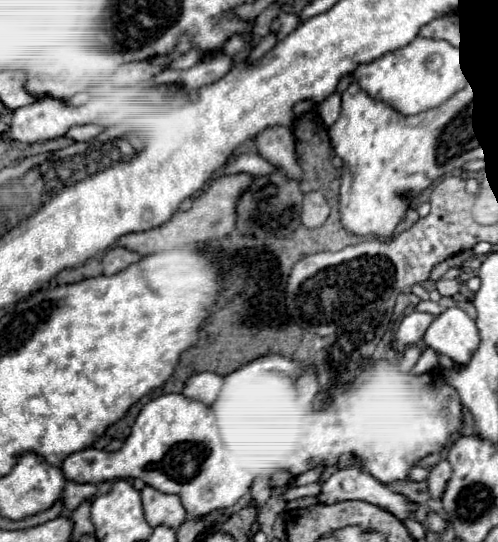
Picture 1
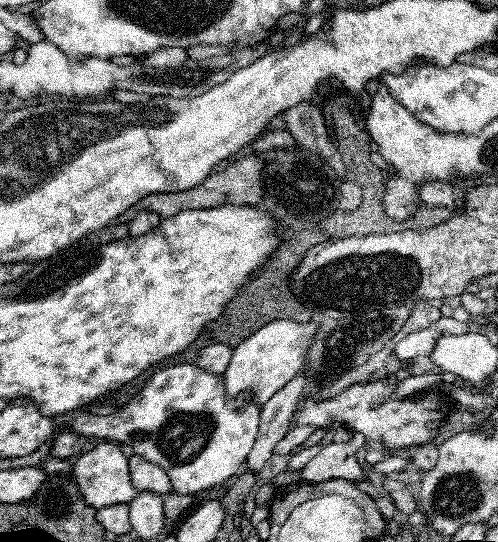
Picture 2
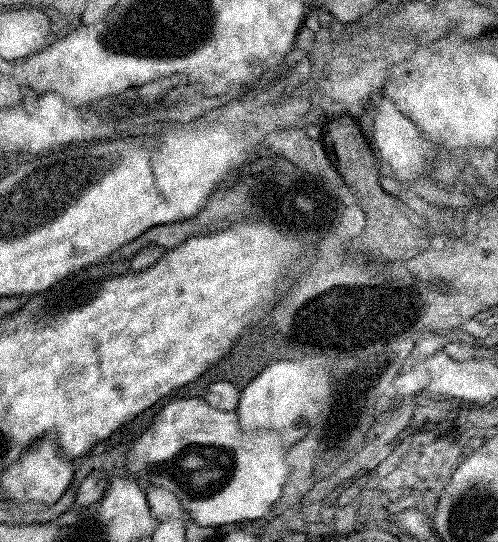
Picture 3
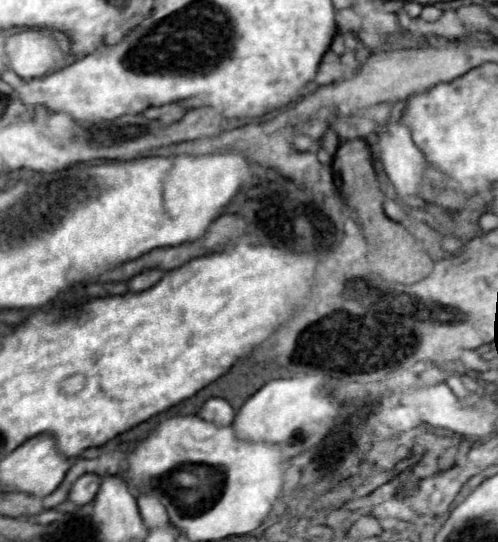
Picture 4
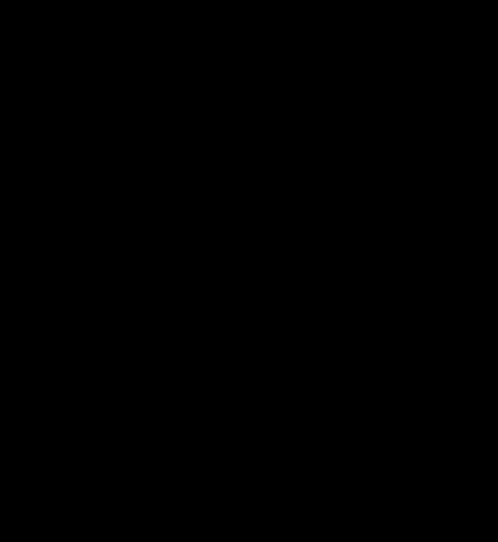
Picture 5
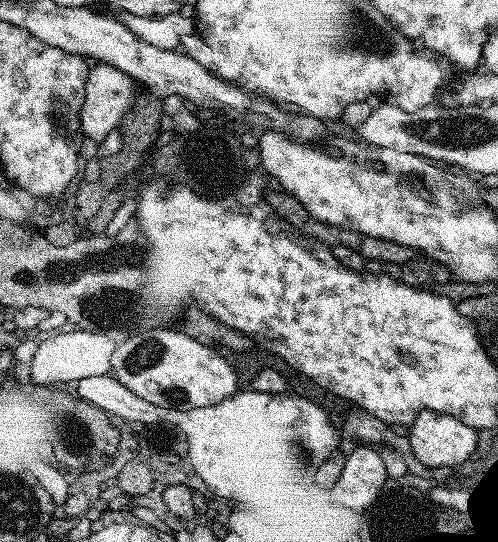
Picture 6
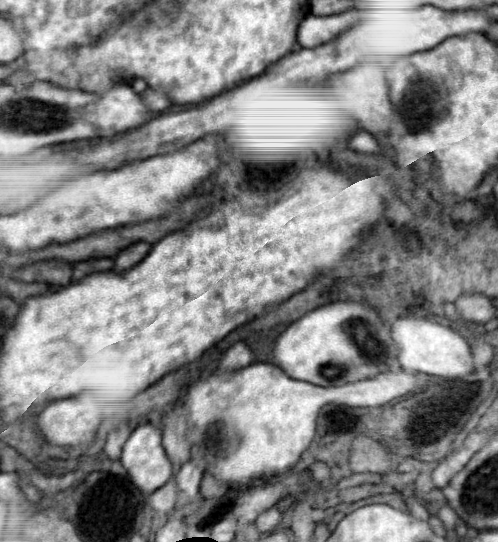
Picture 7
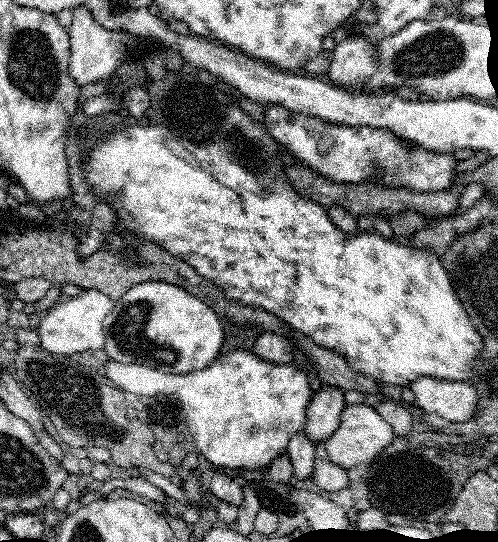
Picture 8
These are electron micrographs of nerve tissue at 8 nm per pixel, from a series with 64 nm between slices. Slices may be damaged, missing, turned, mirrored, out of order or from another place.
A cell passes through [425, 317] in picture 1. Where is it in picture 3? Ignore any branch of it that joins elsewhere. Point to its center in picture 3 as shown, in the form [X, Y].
[413, 381]

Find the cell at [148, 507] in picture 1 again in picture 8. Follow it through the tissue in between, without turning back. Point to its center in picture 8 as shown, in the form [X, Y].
[325, 406]

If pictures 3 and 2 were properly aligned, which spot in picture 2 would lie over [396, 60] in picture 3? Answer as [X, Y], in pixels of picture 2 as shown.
[394, 51]

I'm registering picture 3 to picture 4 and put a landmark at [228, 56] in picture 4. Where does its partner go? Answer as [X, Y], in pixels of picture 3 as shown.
[203, 36]

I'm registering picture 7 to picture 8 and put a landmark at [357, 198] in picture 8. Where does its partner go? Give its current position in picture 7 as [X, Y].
[108, 240]

